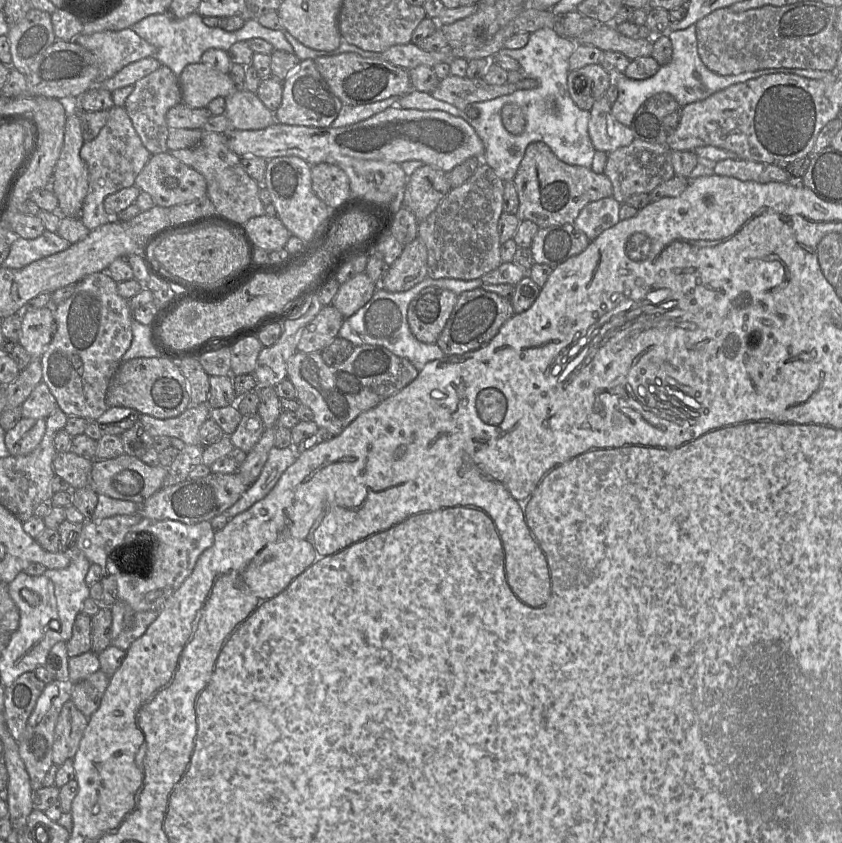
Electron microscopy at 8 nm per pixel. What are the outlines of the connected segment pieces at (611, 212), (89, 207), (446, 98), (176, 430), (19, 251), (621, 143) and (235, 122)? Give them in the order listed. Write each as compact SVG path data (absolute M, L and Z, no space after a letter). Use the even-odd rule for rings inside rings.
M613 197L591 202L580 211L573 225L592 241L620 221L620 206Z
M114 106L99 134L91 141L84 141L80 156L88 168L88 192L80 212L81 222L90 230L112 219L104 209L104 199L123 188L135 185L137 175L152 154L145 148L136 133L124 107Z
M450 74L440 80L438 87L430 95L465 111L465 108L472 103L492 100L518 89L528 90L536 87L538 81L529 77L523 77L516 83L490 85L482 78L470 79Z
M207 403L190 405L182 414L168 419L158 419L147 414L140 414L139 421L152 436L176 437L186 445L199 444L199 429L209 417Z
M45 230L35 239L10 238L10 251L2 267L21 269L30 263L64 251L71 243L57 233Z
M606 94L590 110L588 133L595 151L610 153L628 146L635 139L631 129L617 121L611 114Z
M239 88L226 98L225 115L230 128L260 130L275 123L275 114L259 99L256 93Z

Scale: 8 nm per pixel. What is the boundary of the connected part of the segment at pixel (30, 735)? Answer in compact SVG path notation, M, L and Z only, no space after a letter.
M55 679L45 685L45 689L39 696L36 705L27 720L22 738L18 742L19 755L26 767L33 791L43 787L44 777L53 764L52 747L54 742L55 726L63 704L68 700L71 700L73 685L74 683L69 679Z

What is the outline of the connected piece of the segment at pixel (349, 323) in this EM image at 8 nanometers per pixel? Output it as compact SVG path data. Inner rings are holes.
M426 277L423 281L405 292L388 292L382 288L377 288L371 299L362 308L352 316L344 319L338 337L350 341L354 346L377 345L385 347L393 354L408 359L420 371L428 362L441 359L446 355L436 343L423 343L412 334L407 319L409 303L420 291L427 287L447 289L456 295L460 295L463 292L481 288L482 284L481 278L460 280Z

